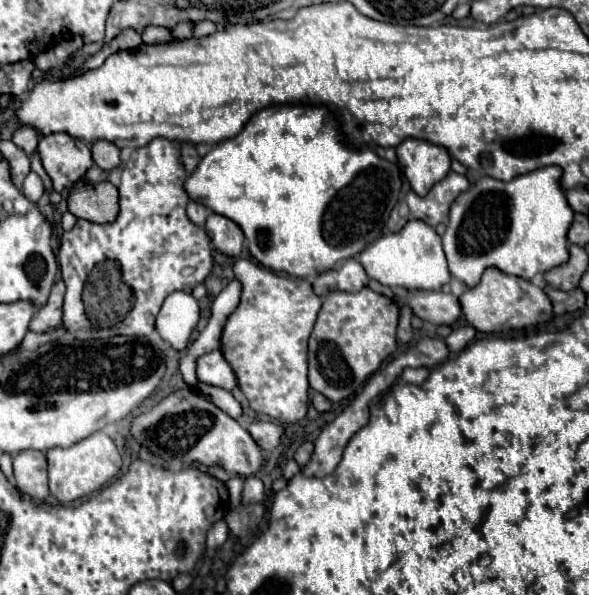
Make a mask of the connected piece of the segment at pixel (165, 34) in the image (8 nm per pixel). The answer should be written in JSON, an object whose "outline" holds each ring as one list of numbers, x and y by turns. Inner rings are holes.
{"outline":[[148,26,142,34,142,42,144,44,168,44,168,42,172,42,172,34,168,28]]}

